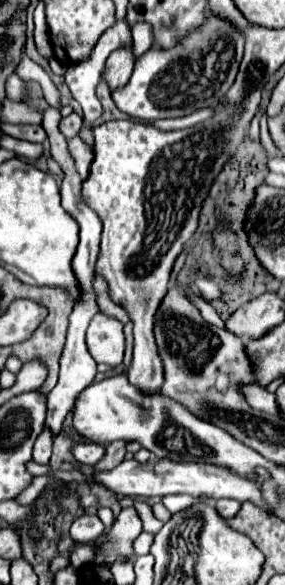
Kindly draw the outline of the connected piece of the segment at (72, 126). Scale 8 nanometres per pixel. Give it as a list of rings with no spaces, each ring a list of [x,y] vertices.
[[[75,112],[73,114],[69,114],[67,118],[61,118],[61,124],[59,124],[59,130],[67,136],[67,140],[69,138],[73,138],[79,130],[81,130],[81,116],[77,116]]]

